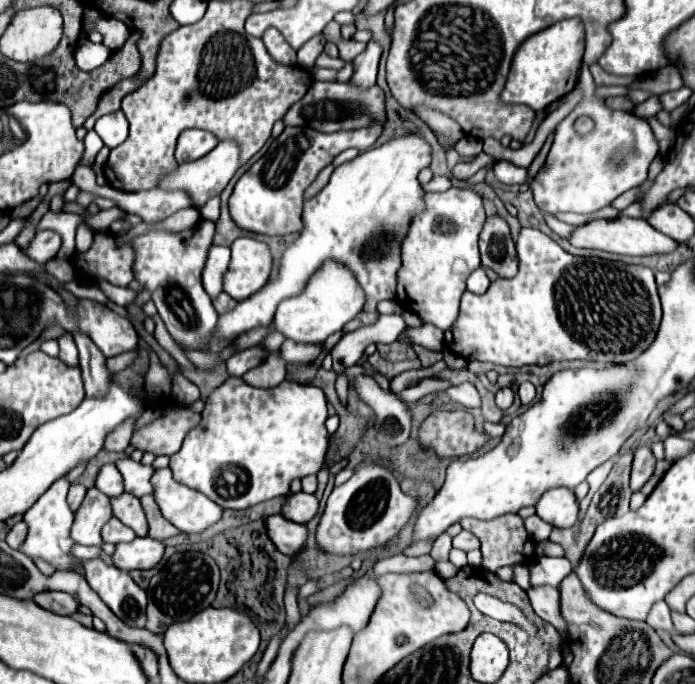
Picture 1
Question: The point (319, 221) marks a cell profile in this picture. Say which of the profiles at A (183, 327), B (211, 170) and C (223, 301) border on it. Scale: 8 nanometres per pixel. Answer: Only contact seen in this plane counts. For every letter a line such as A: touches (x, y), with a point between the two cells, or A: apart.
A: touches (216, 325)
B: apart
C: touches (230, 309)

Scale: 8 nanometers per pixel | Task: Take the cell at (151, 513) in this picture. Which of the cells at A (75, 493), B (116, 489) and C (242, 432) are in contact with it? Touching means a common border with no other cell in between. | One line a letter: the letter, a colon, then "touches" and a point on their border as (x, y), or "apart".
A: apart
B: apart
C: apart

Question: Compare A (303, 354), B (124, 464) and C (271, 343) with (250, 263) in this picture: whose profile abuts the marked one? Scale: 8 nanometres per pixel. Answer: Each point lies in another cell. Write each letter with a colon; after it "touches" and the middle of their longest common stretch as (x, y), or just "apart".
A: apart
B: apart
C: apart

